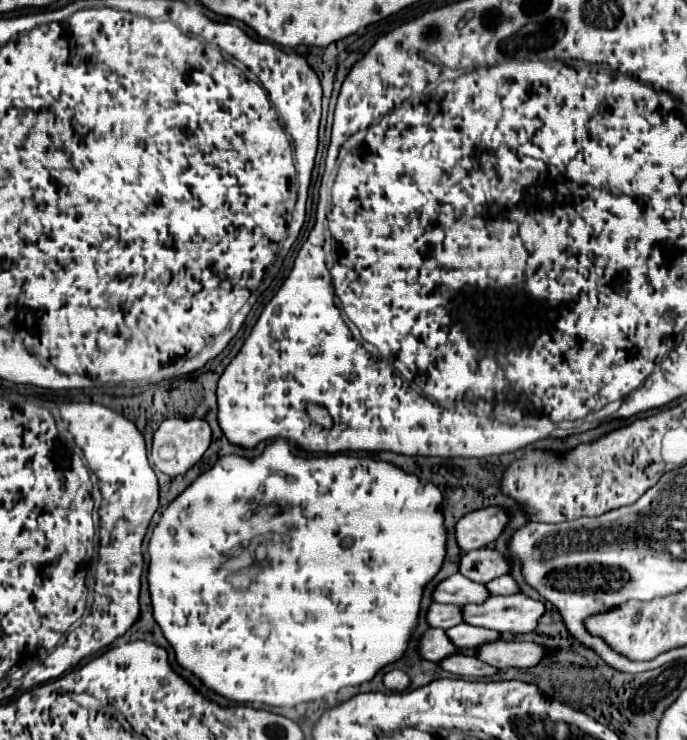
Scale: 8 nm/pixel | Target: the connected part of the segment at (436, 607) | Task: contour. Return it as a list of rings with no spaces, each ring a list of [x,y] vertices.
[[[432,603],[428,609],[428,623],[430,623],[430,627],[440,627],[446,631],[446,629],[462,623],[462,609],[458,605]]]

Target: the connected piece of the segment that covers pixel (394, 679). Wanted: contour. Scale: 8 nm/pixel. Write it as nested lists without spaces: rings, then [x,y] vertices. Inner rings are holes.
[[[394,669],[394,671],[390,671],[390,673],[384,675],[384,685],[386,685],[390,691],[404,691],[404,689],[408,689],[408,685],[410,685],[410,677],[408,677],[404,671]]]

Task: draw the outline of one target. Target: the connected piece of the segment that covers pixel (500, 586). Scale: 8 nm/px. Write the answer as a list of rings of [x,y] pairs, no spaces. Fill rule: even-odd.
[[[510,575],[498,577],[498,579],[490,581],[486,587],[490,589],[492,595],[514,595],[514,593],[520,593],[520,587],[518,587],[516,579],[510,577]]]

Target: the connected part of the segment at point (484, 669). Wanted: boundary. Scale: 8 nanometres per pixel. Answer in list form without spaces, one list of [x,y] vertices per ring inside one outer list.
[[[452,655],[452,657],[446,657],[442,663],[440,663],[442,669],[454,673],[454,675],[462,675],[462,677],[494,677],[498,675],[500,671],[484,661],[480,661],[478,657],[464,657],[464,655]]]

